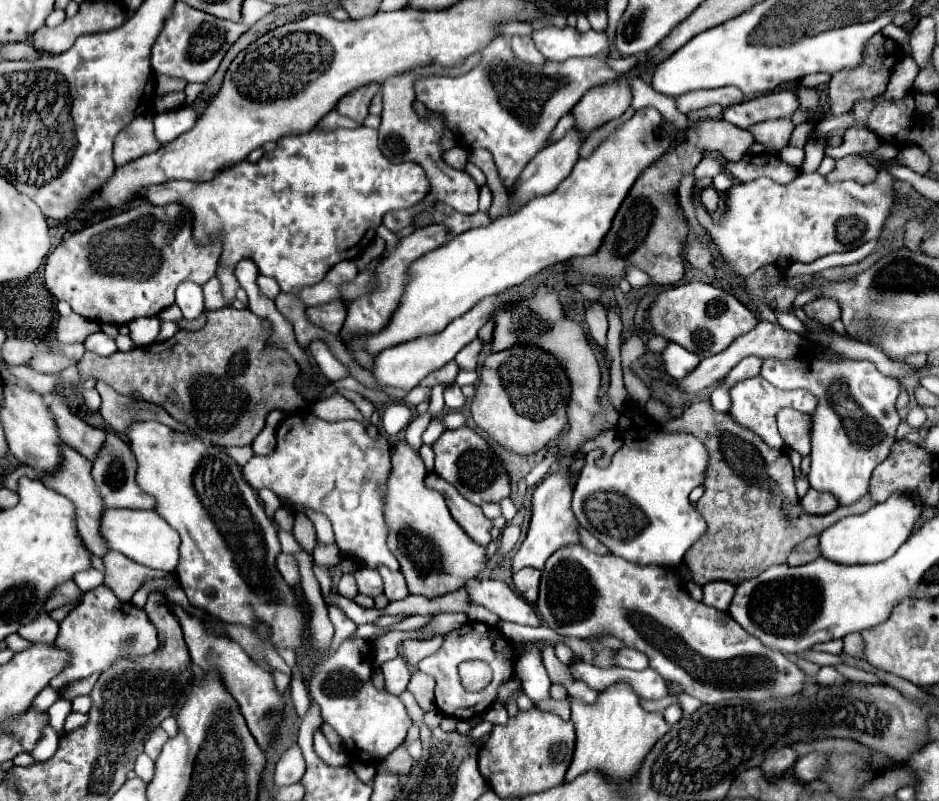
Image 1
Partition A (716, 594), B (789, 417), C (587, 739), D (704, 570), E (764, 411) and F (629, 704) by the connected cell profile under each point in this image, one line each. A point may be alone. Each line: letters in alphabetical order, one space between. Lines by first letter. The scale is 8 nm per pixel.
A
B
C F
D
E

